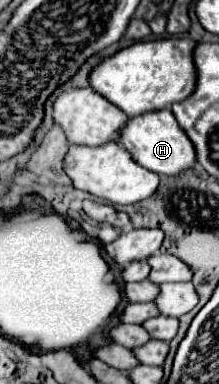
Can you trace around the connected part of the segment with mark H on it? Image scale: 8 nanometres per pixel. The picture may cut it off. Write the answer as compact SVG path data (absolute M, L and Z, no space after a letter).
M167 108L129 118L127 124L121 128L117 142L121 142L121 146L131 154L131 158L139 166L143 166L155 174L175 176L175 174L183 172L185 168L195 166L195 148L193 148L191 140L183 134L179 124L175 122L175 116L171 114L171 110L167 110Z

